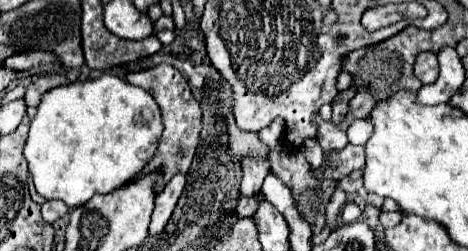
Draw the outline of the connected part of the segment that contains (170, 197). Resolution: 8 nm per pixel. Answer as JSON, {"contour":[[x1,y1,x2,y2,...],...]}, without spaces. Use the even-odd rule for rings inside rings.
{"contour":[[175,174,169,184,163,188,161,194,157,194,157,200,155,200,155,210,153,210,153,216,151,216,151,226,149,226,149,234,161,234,181,192,185,188,185,174]]}

